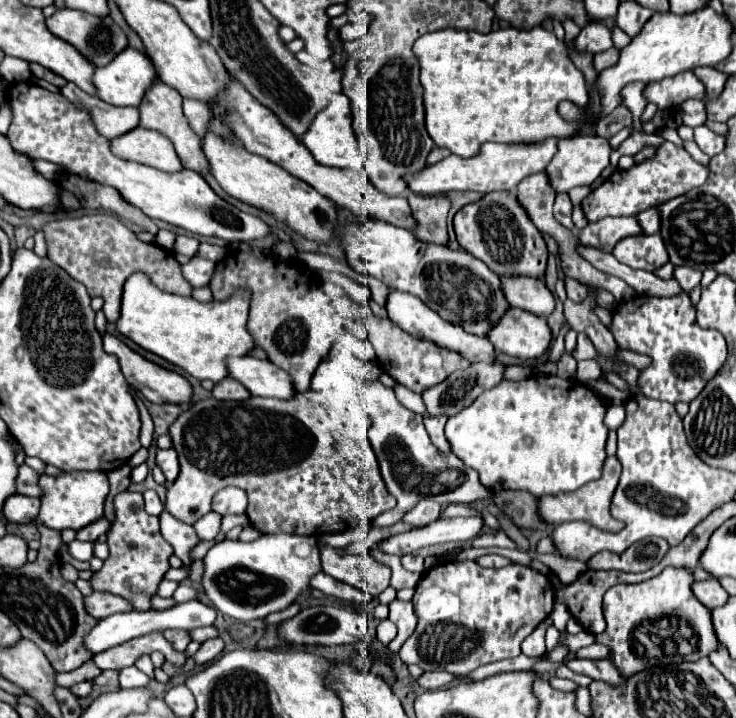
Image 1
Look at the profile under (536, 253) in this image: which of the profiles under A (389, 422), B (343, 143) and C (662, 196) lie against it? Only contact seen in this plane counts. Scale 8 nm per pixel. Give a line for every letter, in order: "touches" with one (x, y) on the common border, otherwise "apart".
A: apart
B: apart
C: apart

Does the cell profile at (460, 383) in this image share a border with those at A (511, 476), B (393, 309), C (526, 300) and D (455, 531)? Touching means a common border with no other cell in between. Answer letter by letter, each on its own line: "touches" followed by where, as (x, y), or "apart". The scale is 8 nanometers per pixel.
A: touches (475, 399)
B: touches (483, 362)
C: apart
D: apart

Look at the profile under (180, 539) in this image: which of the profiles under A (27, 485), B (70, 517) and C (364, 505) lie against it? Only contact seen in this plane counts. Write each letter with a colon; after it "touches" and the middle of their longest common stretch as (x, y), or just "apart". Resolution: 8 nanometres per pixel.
A: apart
B: apart
C: touches (177, 518)

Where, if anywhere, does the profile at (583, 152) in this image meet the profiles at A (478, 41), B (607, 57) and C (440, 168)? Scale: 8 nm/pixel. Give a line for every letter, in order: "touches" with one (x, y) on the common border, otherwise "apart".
A: touches (566, 137)
B: apart
C: touches (553, 155)

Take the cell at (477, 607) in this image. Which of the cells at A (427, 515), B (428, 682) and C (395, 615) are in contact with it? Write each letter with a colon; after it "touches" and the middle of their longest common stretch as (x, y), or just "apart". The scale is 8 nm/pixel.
A: apart
B: touches (441, 670)
C: touches (415, 626)

